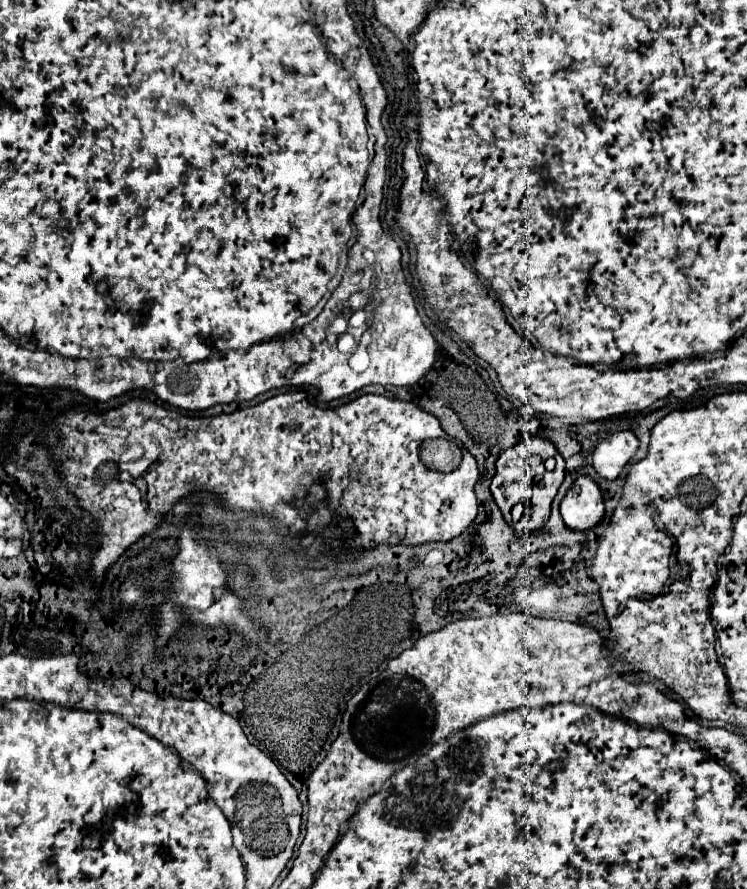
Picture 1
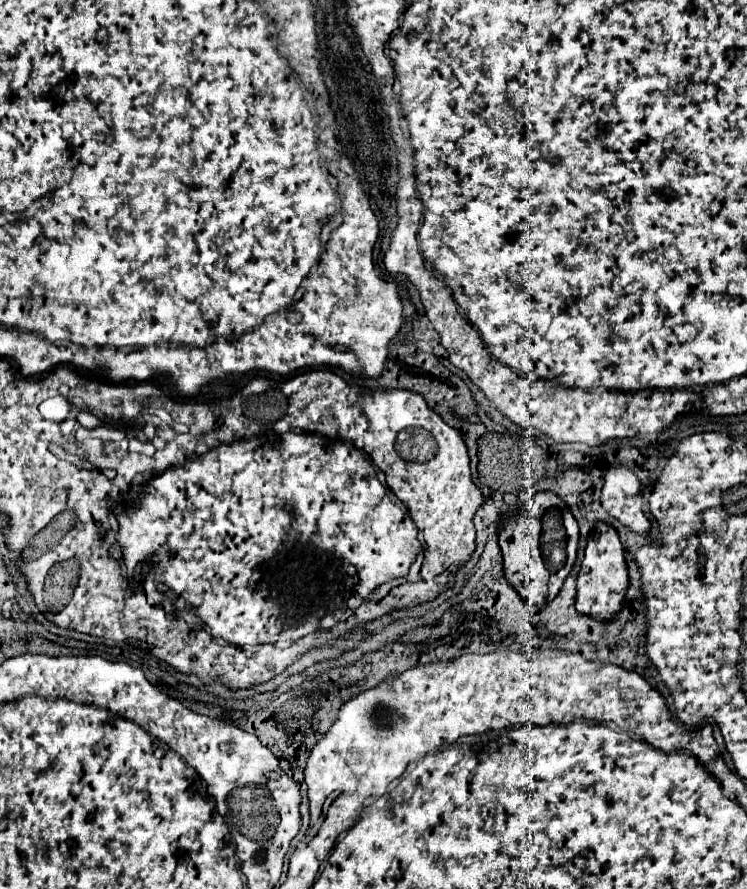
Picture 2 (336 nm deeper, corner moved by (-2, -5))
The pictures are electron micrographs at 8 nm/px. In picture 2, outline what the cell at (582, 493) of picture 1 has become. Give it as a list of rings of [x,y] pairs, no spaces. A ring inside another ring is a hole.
[[[596,522],[588,536],[588,544],[584,550],[584,560],[578,572],[578,596],[576,596],[576,610],[580,614],[590,614],[594,618],[610,620],[624,604],[624,594],[628,588],[628,572],[624,562],[624,548],[618,540],[618,532],[606,524]]]

